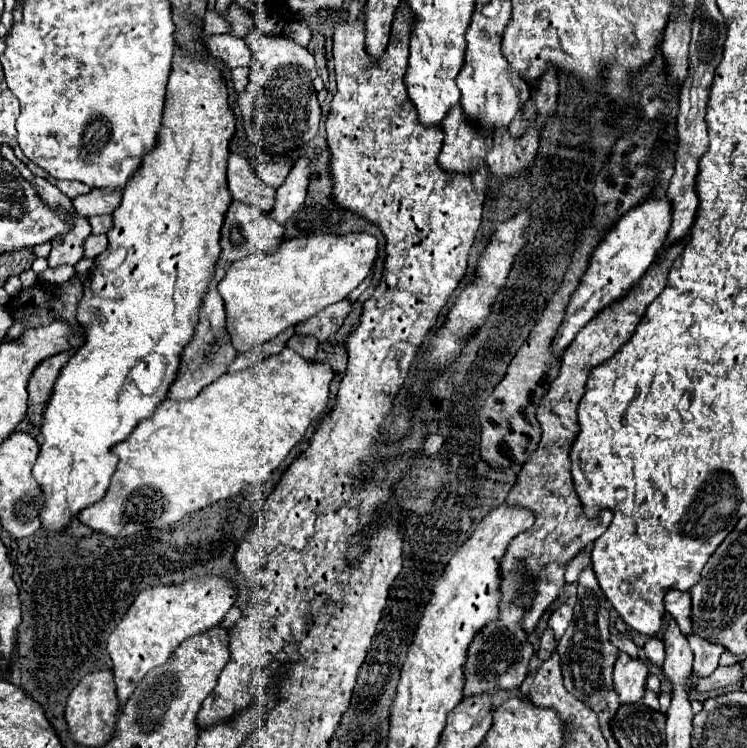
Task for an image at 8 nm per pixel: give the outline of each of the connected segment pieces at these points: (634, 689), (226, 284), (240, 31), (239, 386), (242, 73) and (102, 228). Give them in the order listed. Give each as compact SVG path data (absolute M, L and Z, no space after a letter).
M618 652L614 664L614 688L622 704L640 700L644 696L646 676L648 676L648 668L642 660L632 658L626 652Z
M350 232L350 234L318 234L318 236L302 236L302 238L286 239L282 248L270 256L246 256L234 262L224 280L218 284L218 292L224 298L226 322L232 332L232 346L238 352L248 352L256 344L264 344L276 338L288 326L296 326L322 308L344 300L372 270L374 260L378 256L378 242L368 232Z
M230 4L230 12L228 12L228 18L226 18L232 26L232 34L238 36L238 38L244 38L246 30L252 28L252 18L248 12L244 12L242 8L238 8L236 4Z
M284 348L278 356L270 356L246 370L234 374L226 372L214 384L208 384L194 400L160 402L150 418L140 420L130 436L112 448L120 462L110 488L100 502L78 514L80 522L106 536L130 536L144 528L170 526L190 512L236 496L250 484L264 484L300 442L312 420L326 410L332 378L334 372L330 364L304 360L298 352Z
M234 68L234 70L230 70L230 74L232 74L234 88L238 92L244 92L244 88L246 88L246 84L250 80L250 70L248 68Z
M92 216L88 222L92 224L94 234L106 234L112 228L112 216Z

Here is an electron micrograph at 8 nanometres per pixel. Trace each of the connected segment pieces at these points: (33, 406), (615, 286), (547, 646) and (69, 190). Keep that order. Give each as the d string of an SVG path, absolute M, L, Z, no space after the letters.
M74 350L62 352L58 356L52 356L46 362L42 362L40 366L36 366L36 370L32 372L32 378L28 382L28 394L30 394L30 400L28 400L28 420L34 426L40 426L42 412L44 412L44 406L46 406L50 394L52 394L54 382L58 378L62 366L70 360L72 354L74 354Z
M668 196L648 198L646 202L626 212L622 220L618 220L618 224L606 234L606 240L602 240L602 244L598 244L598 248L594 250L590 266L582 278L582 284L574 292L574 298L570 298L570 304L566 308L566 322L562 322L562 328L558 330L558 336L552 344L554 354L560 356L582 326L586 326L600 310L610 306L614 300L622 298L628 292L628 288L632 288L644 276L644 272L660 252L666 234L670 230L670 224L672 224L672 202Z
M546 628L546 630L544 630L544 634L540 636L538 658L540 658L540 660L548 660L548 658L550 658L550 654L554 652L554 648L556 648L556 640L554 640L554 634L552 634L552 630L550 630L550 628Z
M48 176L46 178L50 184L54 184L56 188L60 188L70 200L74 200L76 196L82 196L82 194L88 194L90 192L90 186L86 186L86 184L82 184L82 182L66 182L66 180L56 180L56 178L52 178L52 176Z

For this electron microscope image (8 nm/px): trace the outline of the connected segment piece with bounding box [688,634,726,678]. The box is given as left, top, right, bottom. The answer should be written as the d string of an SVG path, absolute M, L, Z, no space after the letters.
M692 634L688 638L688 642L690 642L690 648L694 652L694 672L696 672L696 676L702 678L702 676L708 676L710 672L714 672L718 668L718 660L720 660L720 656L726 648L718 642L704 640L696 634Z

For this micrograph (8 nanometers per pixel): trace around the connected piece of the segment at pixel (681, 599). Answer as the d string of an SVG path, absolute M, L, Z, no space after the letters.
M670 590L666 594L664 606L666 606L666 612L676 620L682 634L690 636L692 634L692 602L690 602L690 594Z

